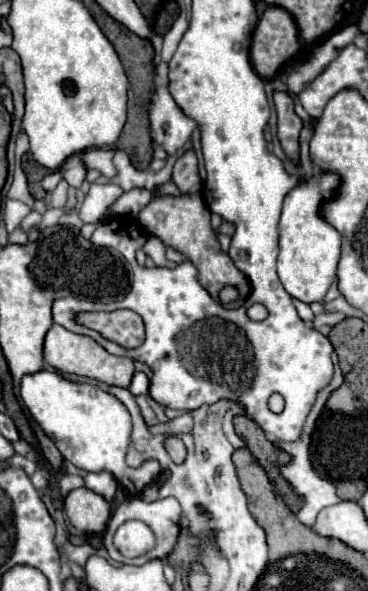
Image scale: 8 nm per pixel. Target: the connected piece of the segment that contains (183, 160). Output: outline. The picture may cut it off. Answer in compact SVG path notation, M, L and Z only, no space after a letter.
M187 149L175 163L173 167L173 177L175 185L183 191L183 193L195 193L201 191L203 183L201 177L197 173L197 155L193 149Z

